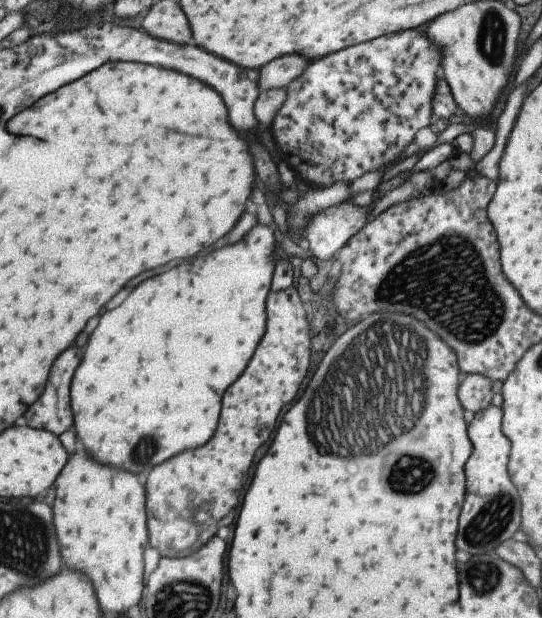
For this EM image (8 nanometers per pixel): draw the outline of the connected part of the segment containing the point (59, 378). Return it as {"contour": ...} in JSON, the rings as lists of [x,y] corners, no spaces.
{"contour":[[[66,348],[54,362],[40,398],[26,410],[26,426],[44,428],[52,434],[60,434],[72,424],[72,412],[68,406],[70,376],[80,362],[80,348]]]}

